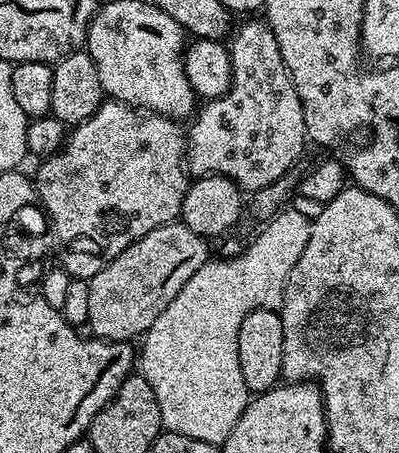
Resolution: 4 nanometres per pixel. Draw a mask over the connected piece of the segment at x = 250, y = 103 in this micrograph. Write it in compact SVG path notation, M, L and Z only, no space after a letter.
M256 17L249 19L252 20L237 31L235 28L230 35L232 84L229 91L217 99L207 100L205 107L195 112L192 128L187 128L186 170L192 177L224 175L251 193L293 170L292 166L304 151L308 130L298 89L282 61L274 33L267 22Z

